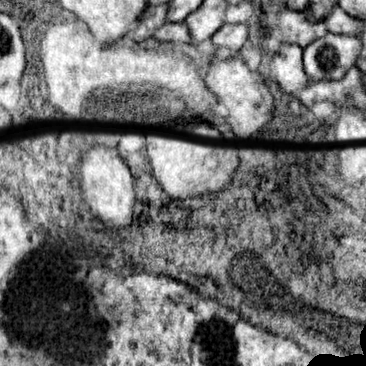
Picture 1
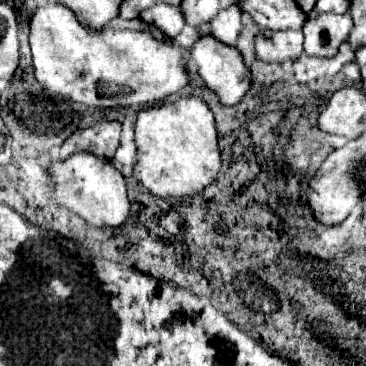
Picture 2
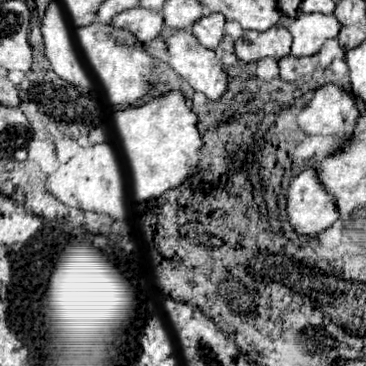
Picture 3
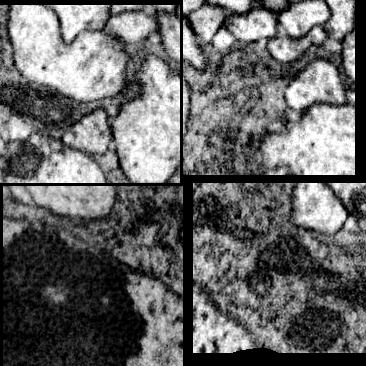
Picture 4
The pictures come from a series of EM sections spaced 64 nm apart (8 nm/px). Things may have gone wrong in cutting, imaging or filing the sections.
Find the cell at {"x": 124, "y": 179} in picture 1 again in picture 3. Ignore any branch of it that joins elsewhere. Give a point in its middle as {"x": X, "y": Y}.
{"x": 106, "y": 178}

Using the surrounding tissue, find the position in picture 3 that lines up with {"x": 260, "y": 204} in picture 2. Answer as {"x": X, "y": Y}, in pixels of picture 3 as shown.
{"x": 247, "y": 207}

